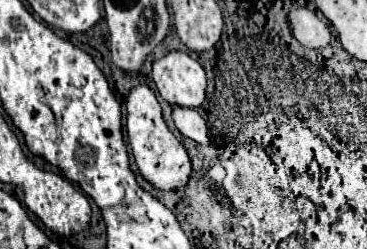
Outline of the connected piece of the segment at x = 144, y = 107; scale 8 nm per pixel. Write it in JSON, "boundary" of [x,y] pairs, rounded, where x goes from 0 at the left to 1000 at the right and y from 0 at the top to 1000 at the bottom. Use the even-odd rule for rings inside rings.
{"boundary":[[[368,341],[346,382],[346,542],[384,703],[428,759],[466,767],[471,751],[499,751],[515,727],[515,622],[504,590],[482,574],[482,550],[460,526],[439,454],[439,422],[406,341]]]}

